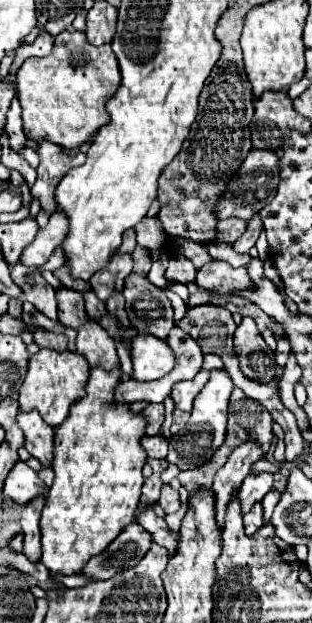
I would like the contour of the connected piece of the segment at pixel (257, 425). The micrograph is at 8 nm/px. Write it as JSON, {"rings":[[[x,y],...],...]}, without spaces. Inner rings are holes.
{"rings":[[[234,389],[230,407],[228,407],[228,431],[226,431],[226,445],[234,449],[248,437],[262,441],[264,453],[272,441],[272,417],[270,413],[254,399],[246,397],[240,389]]]}

